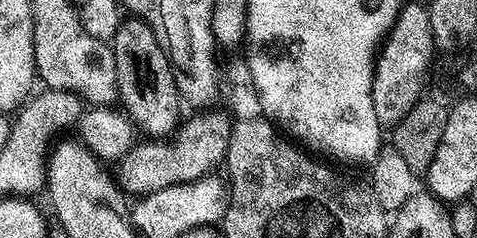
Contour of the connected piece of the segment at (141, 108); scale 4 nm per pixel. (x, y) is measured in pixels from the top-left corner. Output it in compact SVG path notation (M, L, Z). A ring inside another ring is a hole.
M137 17L123 18L112 40L116 57L118 99L127 115L150 137L166 137L179 126L178 103L180 96L174 80L174 68L156 33Z

